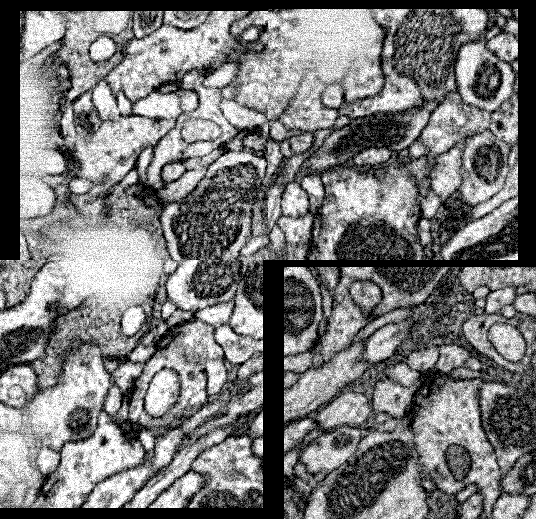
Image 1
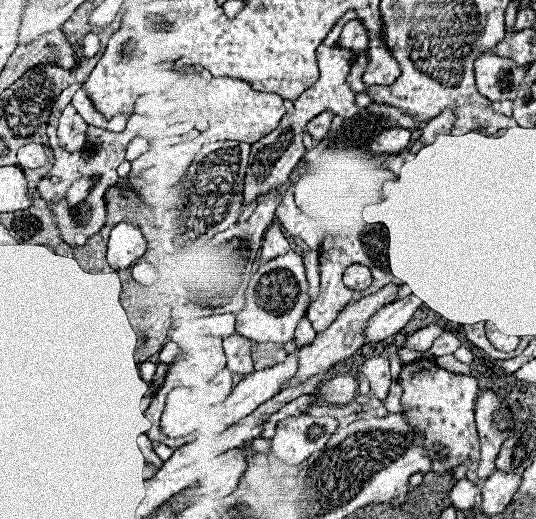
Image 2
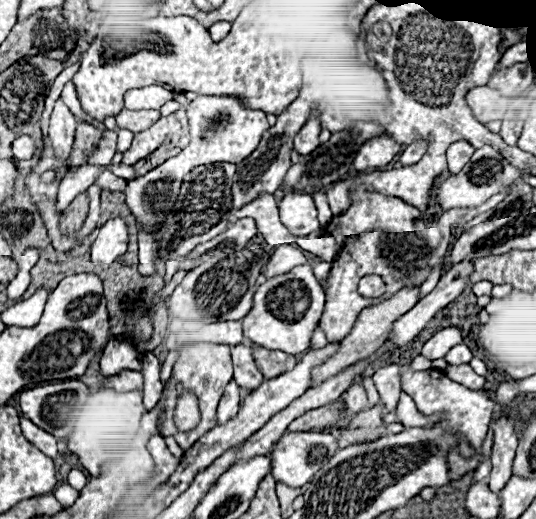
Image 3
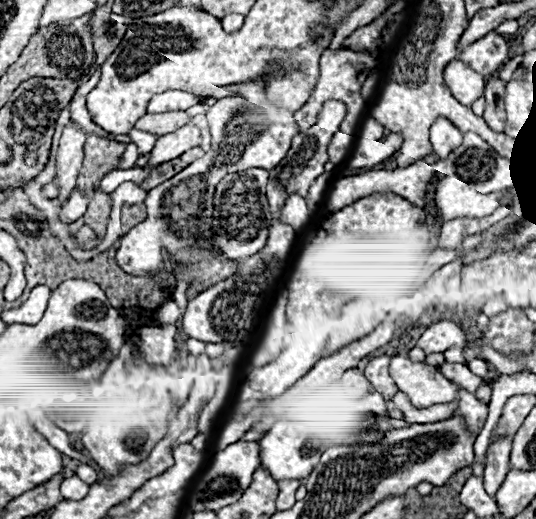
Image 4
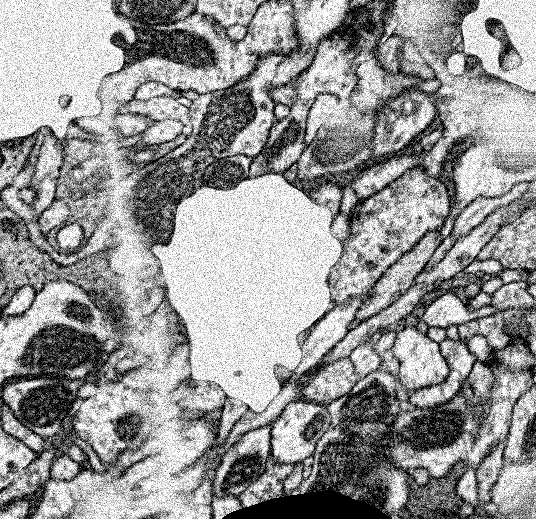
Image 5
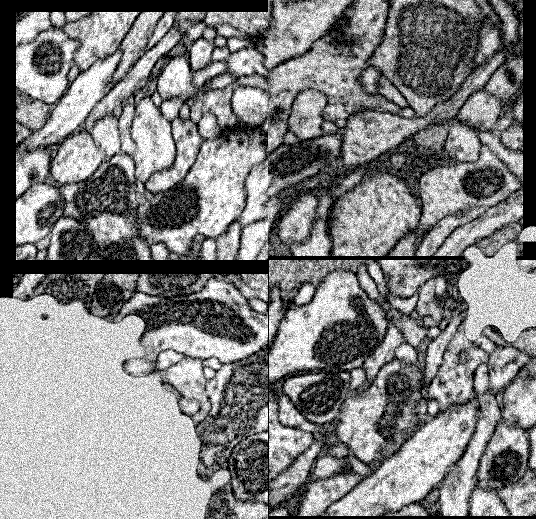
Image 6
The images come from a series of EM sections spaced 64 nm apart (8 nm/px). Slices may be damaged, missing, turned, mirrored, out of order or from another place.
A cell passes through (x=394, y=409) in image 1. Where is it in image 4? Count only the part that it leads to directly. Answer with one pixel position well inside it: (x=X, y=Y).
(x=378, y=374)

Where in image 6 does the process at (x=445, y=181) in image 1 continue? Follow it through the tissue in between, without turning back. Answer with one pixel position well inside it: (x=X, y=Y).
(x=464, y=145)

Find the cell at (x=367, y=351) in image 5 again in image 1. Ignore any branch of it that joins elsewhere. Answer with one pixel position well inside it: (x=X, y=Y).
(x=349, y=409)

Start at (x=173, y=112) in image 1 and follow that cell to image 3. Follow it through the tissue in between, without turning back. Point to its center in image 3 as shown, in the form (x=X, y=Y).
(x=154, y=97)

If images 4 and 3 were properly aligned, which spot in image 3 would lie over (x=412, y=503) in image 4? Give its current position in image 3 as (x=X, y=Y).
(x=413, y=508)

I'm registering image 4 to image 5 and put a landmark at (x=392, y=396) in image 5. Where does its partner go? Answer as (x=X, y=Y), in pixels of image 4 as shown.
(x=390, y=418)

